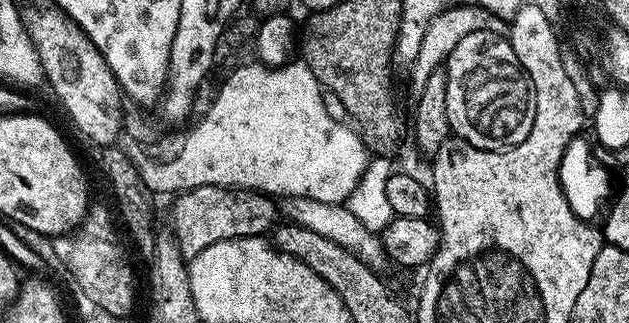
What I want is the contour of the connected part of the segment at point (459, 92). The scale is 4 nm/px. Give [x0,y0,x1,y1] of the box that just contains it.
[443,32,536,151]

